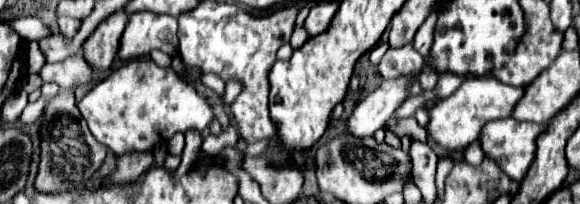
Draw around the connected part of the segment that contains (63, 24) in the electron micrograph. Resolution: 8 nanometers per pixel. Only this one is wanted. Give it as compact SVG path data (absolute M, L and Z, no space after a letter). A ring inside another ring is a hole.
M59 17L57 21L59 21L61 35L65 35L67 39L71 39L71 37L73 37L73 35L79 31L79 27L81 27L81 21L71 19L71 17Z

